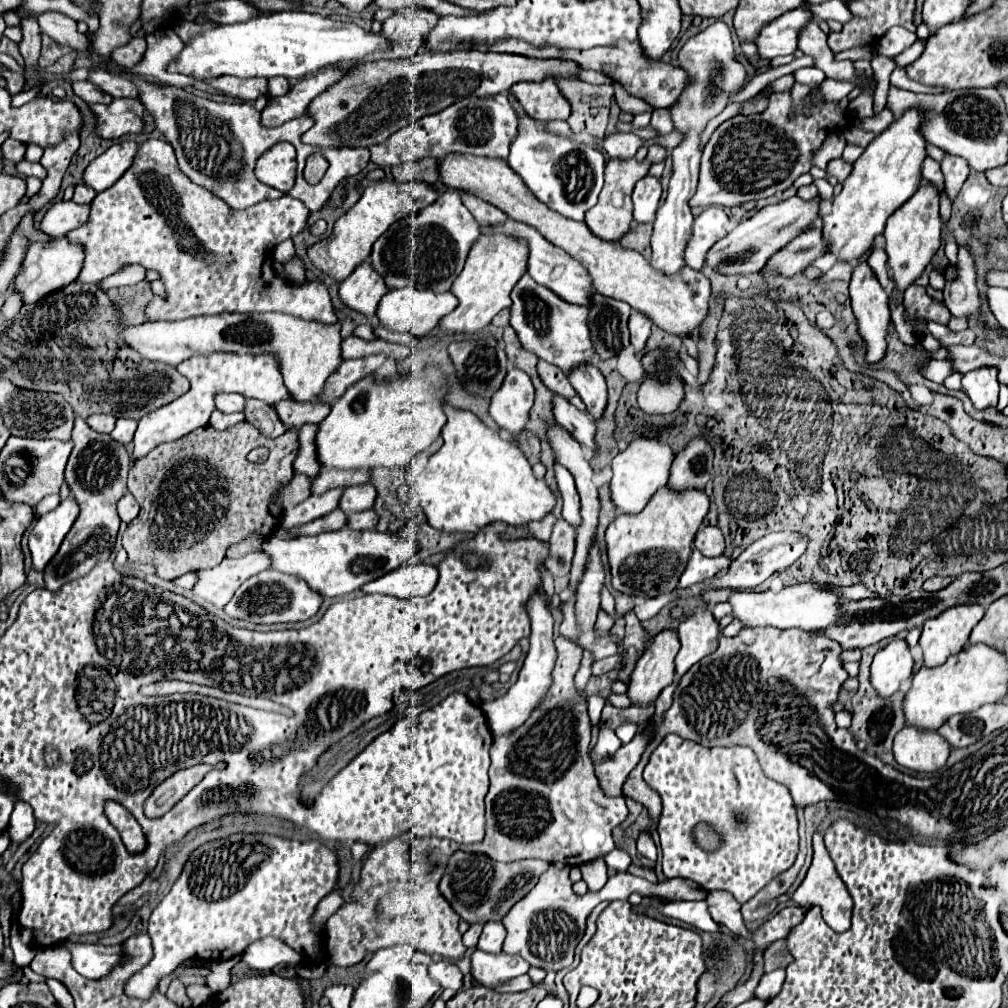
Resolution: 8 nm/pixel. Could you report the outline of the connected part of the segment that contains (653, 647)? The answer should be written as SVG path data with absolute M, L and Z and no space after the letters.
M672 628L660 630L650 646L638 658L630 682L628 682L628 696L638 706L652 704L662 688L672 684L674 680L674 656L680 650L678 634Z

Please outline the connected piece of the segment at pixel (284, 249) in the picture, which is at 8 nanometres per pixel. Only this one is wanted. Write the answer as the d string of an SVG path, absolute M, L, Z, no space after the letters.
M292 239L285 240L277 244L272 251L273 259L279 263L285 263L296 255Z

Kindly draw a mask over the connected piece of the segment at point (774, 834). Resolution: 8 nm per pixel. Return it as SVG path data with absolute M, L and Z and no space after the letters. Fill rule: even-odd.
M668 734L652 752L650 762L644 768L644 780L662 796L662 814L656 822L656 832L660 834L662 868L666 878L688 878L708 892L726 890L742 904L750 900L750 896L754 896L760 888L764 888L766 882L794 864L800 841L794 800L782 784L764 776L750 748L704 748L696 742L682 740L676 734ZM700 822L706 822L710 828L714 828L714 832L720 834L718 848L704 850L698 846L694 840L694 830Z

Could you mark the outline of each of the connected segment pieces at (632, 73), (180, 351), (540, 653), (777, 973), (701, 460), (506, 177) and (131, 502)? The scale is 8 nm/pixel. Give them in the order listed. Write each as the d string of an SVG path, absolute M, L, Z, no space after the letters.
M502 40L502 44L494 44L494 48L482 48L482 44L478 44L476 50L522 54L522 56L530 56L530 58L542 58L542 60L546 60L546 58L574 60L582 68L592 68L592 70L598 70L602 74L618 80L632 96L646 100L654 108L672 108L678 102L678 96L682 94L686 84L692 84L690 76L686 76L686 72L682 68L664 64L660 60L646 58L642 54L642 50L638 48L638 42L628 42L628 40L620 40L618 44L612 44L610 48L590 48L590 50L582 50L582 52L578 52L578 50L562 52L562 48L530 48L530 44L522 44L522 40Z
M254 312L254 314L216 314L192 316L178 322L146 322L124 330L124 340L142 356L178 366L182 360L194 356L208 356L214 352L234 354L272 354L278 360L284 384L298 402L314 400L326 378L340 366L340 322L318 324L282 312Z
M542 590L536 592L534 598L528 600L526 604L526 612L530 616L530 626L532 626L532 636L530 636L530 650L524 658L524 664L520 668L520 674L518 674L518 680L510 686L510 690L506 692L506 696L498 698L498 700L492 700L492 702L482 702L480 708L482 712L486 714L488 718L488 726L490 726L490 732L498 736L502 734L510 734L514 732L522 722L528 720L530 712L540 704L542 696L548 692L550 684L552 684L552 614L550 614L550 608L548 608L548 602L546 602L546 594Z
M778 968L770 974L764 974L756 986L756 998L762 998L762 1000L772 1000L780 988L782 988L782 982L784 982L784 970Z
M696 436L682 452L676 454L668 486L678 492L686 488L704 488L712 478L712 458L714 450L710 442L702 440L702 436Z
M446 156L446 160L438 160L438 174L446 188L474 194L506 212L508 218L536 228L542 236L546 236L546 240L568 252L590 272L598 294L630 304L634 310L644 312L668 334L694 336L696 328L706 318L710 306L710 280L702 272L682 268L682 272L666 276L664 272L654 270L642 254L596 238L584 222L558 216L558 212L536 200L536 196L528 192L526 184L522 184L522 178L506 164L506 160L490 160L482 156Z
M126 494L124 498L120 498L120 500L118 500L116 510L118 510L120 520L128 524L128 522L132 522L132 520L138 516L138 502L134 500L134 496L132 496L132 494Z

